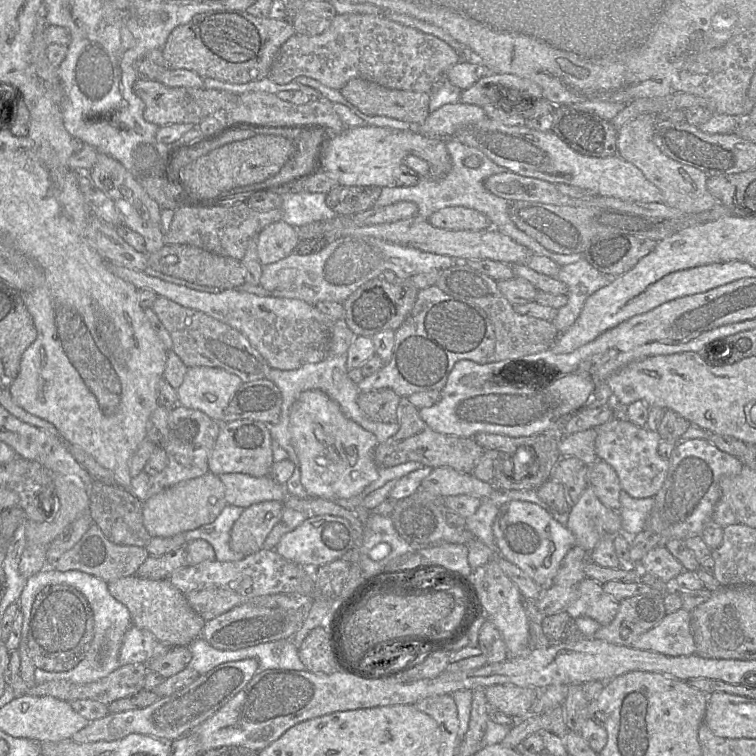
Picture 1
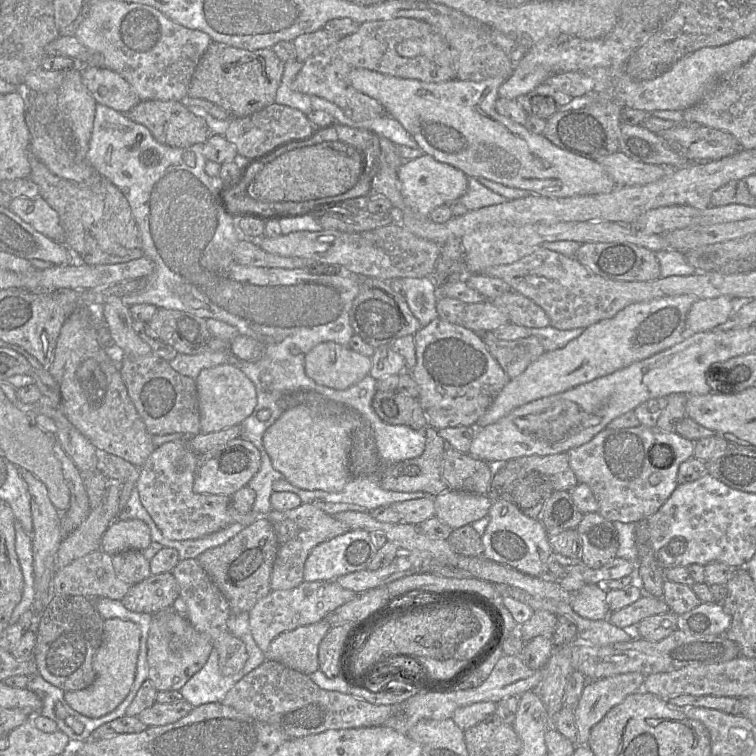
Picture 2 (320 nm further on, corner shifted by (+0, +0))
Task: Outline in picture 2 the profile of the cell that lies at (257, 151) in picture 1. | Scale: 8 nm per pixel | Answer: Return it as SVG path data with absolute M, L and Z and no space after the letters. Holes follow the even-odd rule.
M322 142L289 150L266 163L248 188L250 196L263 202L302 202L334 197L353 188L363 172L363 157L351 145Z

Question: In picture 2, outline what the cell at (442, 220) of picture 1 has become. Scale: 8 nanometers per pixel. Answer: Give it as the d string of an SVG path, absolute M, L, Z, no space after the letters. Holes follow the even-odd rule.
M428 154L404 161L398 169L397 176L400 191L407 204L423 217L428 217L429 213L439 206L458 200L468 186L468 178L462 171L439 162Z

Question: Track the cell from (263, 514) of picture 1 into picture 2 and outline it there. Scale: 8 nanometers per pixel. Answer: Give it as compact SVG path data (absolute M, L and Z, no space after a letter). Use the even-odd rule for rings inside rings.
M267 516L244 527L226 543L204 551L198 562L226 598L230 612L248 613L270 591L270 579L277 556L277 538Z

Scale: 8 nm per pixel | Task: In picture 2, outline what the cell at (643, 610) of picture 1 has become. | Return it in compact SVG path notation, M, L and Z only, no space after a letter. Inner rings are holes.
M637 672L589 680L573 707L577 727L576 745L588 745L591 729L611 708L628 695L643 690L645 677Z

